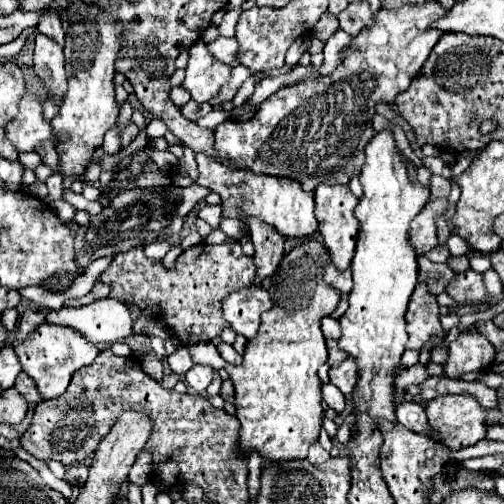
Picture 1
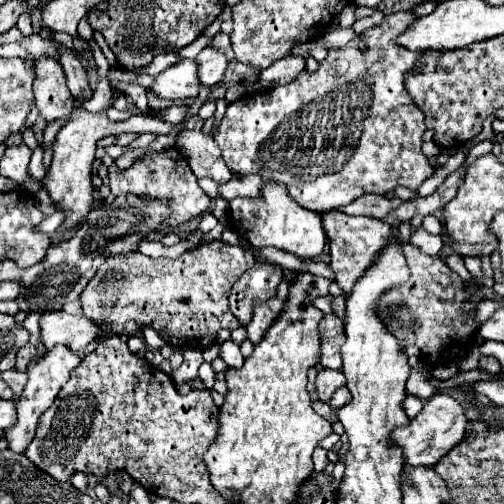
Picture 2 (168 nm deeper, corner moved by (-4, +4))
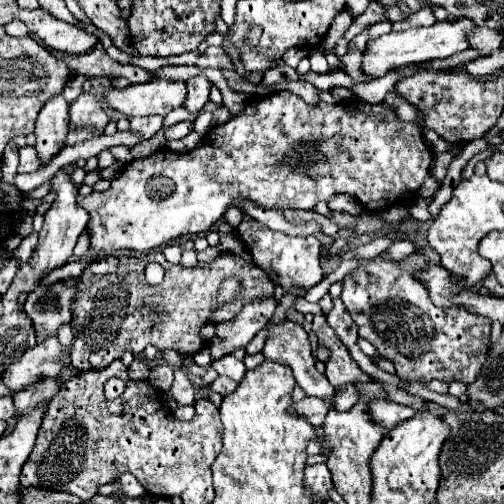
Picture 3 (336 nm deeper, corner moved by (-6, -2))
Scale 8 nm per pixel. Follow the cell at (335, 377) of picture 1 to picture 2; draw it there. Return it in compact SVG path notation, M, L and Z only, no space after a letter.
M321 370L321 372L317 374L315 386L317 386L317 396L319 396L319 400L329 402L333 390L345 386L345 374L343 374L343 372L337 372L337 370Z

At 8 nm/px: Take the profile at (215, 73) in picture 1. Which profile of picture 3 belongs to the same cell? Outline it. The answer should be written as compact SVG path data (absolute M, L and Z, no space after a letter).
M153 80L145 84L131 84L123 90L103 90L103 102L127 118L155 114L165 116L183 104L183 96L187 96L187 88L181 80Z

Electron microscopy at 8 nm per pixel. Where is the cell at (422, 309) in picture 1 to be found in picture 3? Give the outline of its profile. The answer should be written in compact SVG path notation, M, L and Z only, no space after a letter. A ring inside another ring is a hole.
M417 254L407 256L403 262L387 262L377 256L345 276L341 300L359 326L359 336L371 342L383 358L395 364L399 380L423 384L431 380L471 384L479 376L491 346L491 320L457 306L449 310L437 308L423 282L413 278L413 272L425 264L427 260ZM387 302L393 302L393 306L383 306L383 318L373 318L371 314L381 308L377 304Z

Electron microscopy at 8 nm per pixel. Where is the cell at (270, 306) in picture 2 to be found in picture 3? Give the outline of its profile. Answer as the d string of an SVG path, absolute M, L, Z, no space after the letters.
M285 320L285 322L279 324L279 326L271 326L271 328L269 328L267 344L265 344L265 348L263 348L263 354L265 354L265 358L269 358L269 360L273 360L273 362L279 362L279 364L289 366L289 368L293 370L293 376L295 376L297 384L305 390L307 396L317 396L317 398L323 398L323 400L327 400L327 402L333 404L335 388L329 384L329 380L327 380L325 374L317 372L315 360L313 360L313 356L311 356L311 344L309 344L309 340L307 340L307 332L305 332L299 324Z

